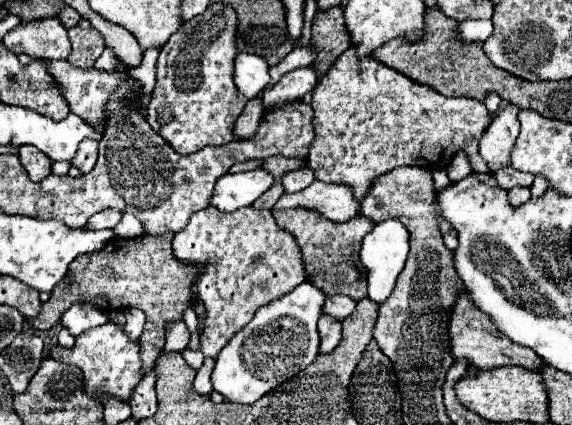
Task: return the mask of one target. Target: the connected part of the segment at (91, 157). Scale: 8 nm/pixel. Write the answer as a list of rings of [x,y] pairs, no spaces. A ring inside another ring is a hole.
[[[85,138],[79,144],[75,158],[71,164],[77,166],[83,174],[91,172],[95,166],[95,160],[98,158],[98,141],[91,138]]]

